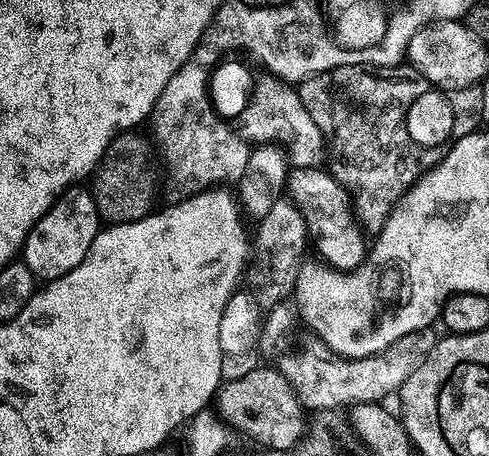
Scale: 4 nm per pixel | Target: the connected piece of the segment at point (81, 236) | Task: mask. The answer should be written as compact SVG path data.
M83 186L69 187L25 238L21 253L24 264L31 268L36 279L53 281L83 260L100 229L101 221L92 193Z

